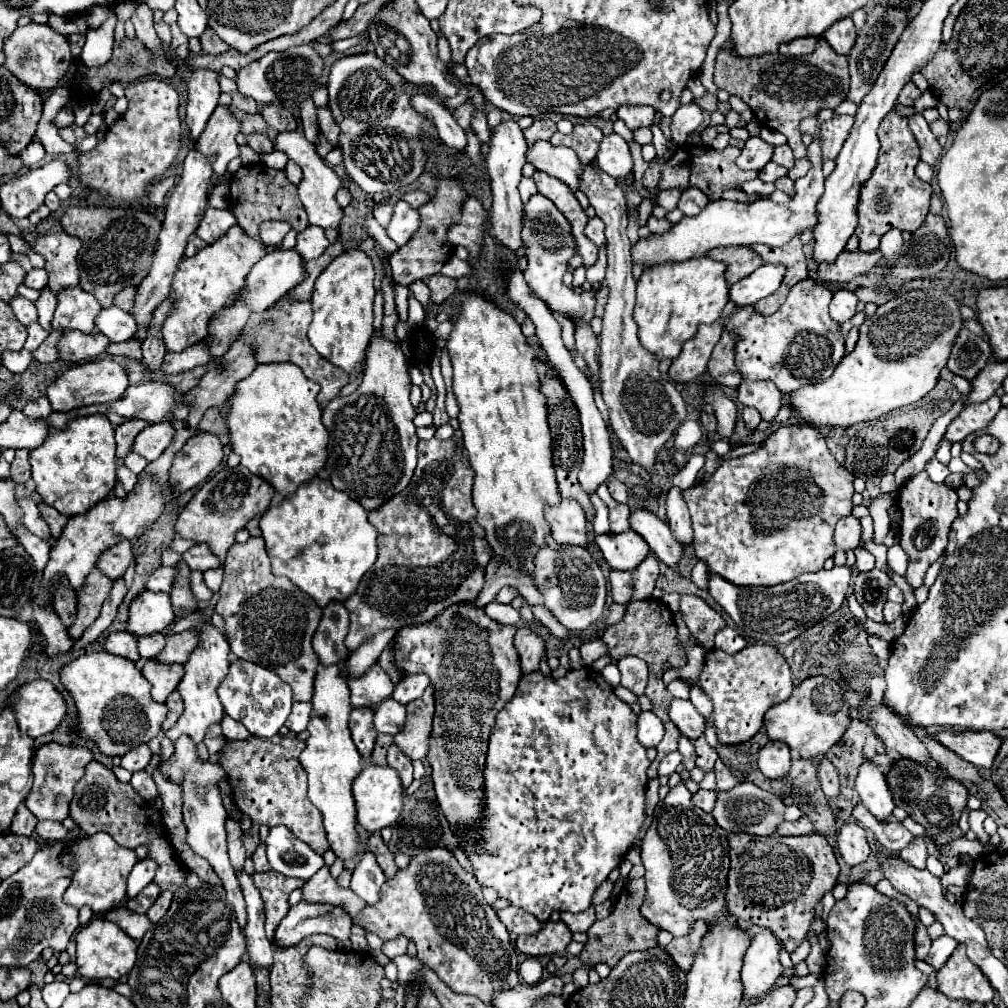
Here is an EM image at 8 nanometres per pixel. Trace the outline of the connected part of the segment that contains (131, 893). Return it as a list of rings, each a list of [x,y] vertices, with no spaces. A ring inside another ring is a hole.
[[[142,859],[138,865],[134,865],[130,877],[128,877],[128,897],[136,897],[148,883],[152,883],[158,863],[152,859]]]

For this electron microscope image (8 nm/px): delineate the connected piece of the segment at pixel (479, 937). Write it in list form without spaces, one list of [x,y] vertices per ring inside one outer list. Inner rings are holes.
[[[432,847],[414,855],[406,869],[398,869],[392,879],[384,881],[378,903],[366,905],[362,913],[352,919],[352,923],[364,927],[368,933],[378,935],[382,941],[390,941],[400,935],[414,941],[414,945],[418,947],[418,959],[428,969],[432,969],[452,991],[474,995],[484,1003],[490,1003],[486,1001],[486,997],[490,997],[494,989],[512,989],[520,983],[518,955],[516,947],[510,941],[510,933],[498,921],[494,909],[482,897],[482,889],[474,873],[466,871],[448,849]]]

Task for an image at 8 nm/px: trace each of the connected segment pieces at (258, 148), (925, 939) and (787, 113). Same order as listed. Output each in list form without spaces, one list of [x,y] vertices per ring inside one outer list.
[[[250,133],[250,135],[246,135],[246,143],[256,153],[270,153],[270,151],[274,151],[272,149],[272,141],[266,135],[262,135],[262,133]]]
[[[922,923],[916,925],[916,933],[914,933],[914,947],[916,947],[916,959],[926,959],[926,953],[930,951],[930,937],[926,933],[926,927]]]
[[[820,39],[814,53],[798,59],[782,57],[778,53],[740,57],[730,45],[726,45],[716,57],[714,83],[718,85],[718,89],[728,91],[730,95],[738,95],[754,111],[762,127],[786,135],[796,159],[802,159],[806,157],[806,145],[802,143],[802,133],[798,129],[800,121],[816,115],[826,107],[836,109],[842,101],[846,101],[850,89],[850,75],[848,59],[844,55],[838,55],[824,39]]]

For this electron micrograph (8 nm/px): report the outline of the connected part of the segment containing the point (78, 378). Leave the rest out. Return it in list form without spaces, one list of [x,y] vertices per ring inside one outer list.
[[[96,359],[90,363],[82,363],[76,365],[72,369],[68,369],[66,373],[62,373],[46,391],[46,397],[52,405],[54,411],[60,413],[68,413],[72,409],[78,407],[86,407],[92,403],[108,403],[108,401],[116,401],[124,395],[124,391],[128,389],[128,375],[126,375],[126,367],[116,363],[114,359]]]

